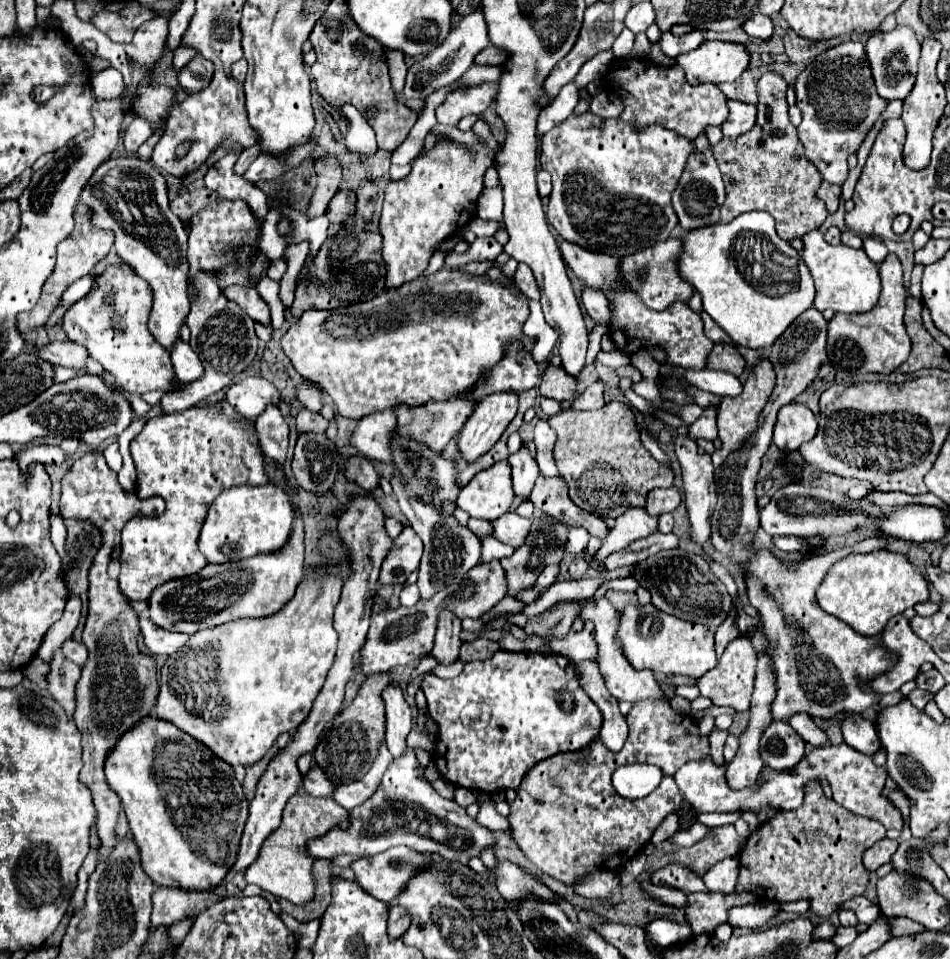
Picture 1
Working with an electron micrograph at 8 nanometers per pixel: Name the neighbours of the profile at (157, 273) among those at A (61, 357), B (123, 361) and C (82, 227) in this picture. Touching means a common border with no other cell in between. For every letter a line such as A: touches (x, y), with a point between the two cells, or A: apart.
A: apart
B: touches (150, 308)
C: touches (97, 227)

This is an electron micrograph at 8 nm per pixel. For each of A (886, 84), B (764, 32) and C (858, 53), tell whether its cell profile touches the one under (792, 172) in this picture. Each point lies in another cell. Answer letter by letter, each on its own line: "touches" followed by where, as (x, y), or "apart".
A: apart
B: apart
C: touches (806, 156)

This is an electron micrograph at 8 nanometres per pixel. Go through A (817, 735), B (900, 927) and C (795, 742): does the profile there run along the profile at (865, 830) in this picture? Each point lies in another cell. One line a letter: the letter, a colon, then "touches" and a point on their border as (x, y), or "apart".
A: apart
B: apart
C: apart

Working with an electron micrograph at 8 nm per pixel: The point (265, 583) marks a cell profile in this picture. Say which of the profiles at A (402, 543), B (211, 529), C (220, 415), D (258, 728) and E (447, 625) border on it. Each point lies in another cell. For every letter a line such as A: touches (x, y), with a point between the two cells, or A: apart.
A: apart
B: touches (261, 552)
C: touches (175, 579)
D: touches (257, 617)
E: apart

